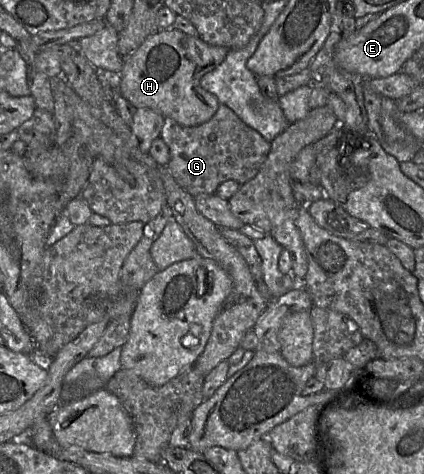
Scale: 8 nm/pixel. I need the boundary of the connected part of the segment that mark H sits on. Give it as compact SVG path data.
M158 30L148 36L131 54L123 57L123 67L114 79L117 93L136 108L147 107L169 117L184 127L194 127L209 121L220 106L217 97L200 86L201 78L216 69L229 49L204 42L177 30Z

